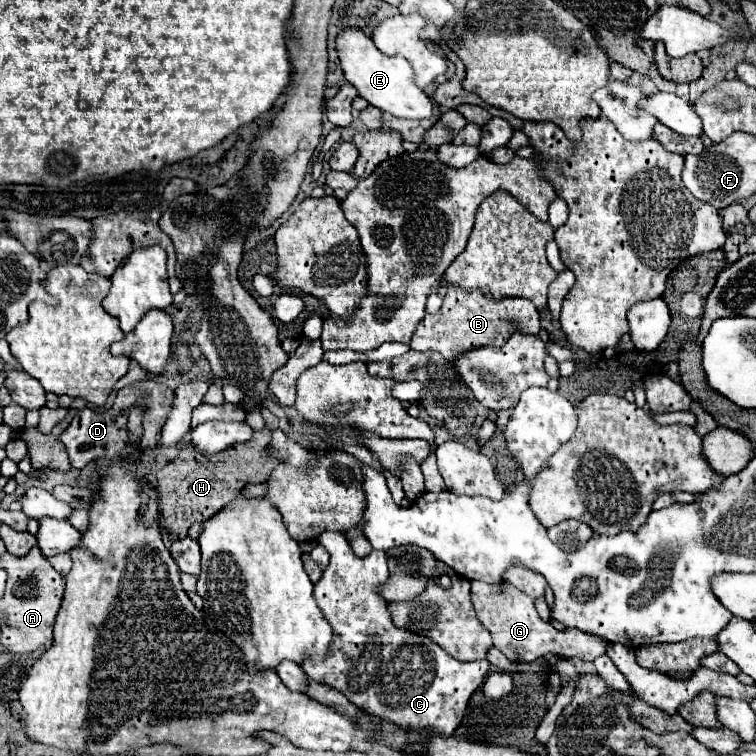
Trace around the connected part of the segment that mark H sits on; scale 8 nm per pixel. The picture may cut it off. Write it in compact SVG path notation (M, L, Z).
M271 429L255 431L251 441L231 445L229 449L215 455L203 455L201 451L195 451L191 443L187 443L181 453L157 473L157 493L163 529L177 539L185 539L187 529L193 523L203 523L207 521L207 517L213 517L223 507L223 503L235 499L245 485L267 481L269 473L275 469L275 465L279 465L279 459L267 455L269 441Z

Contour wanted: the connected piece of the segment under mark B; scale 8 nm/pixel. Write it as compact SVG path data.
M447 289L443 297L443 307L435 315L425 315L423 321L417 325L413 339L409 347L413 351L439 351L443 357L449 359L449 363L455 363L455 357L467 349L473 347L501 347L507 337L511 335L511 329L521 329L527 335L537 335L541 331L539 323L539 311L531 301L527 299L501 299L491 301L483 297L483 293L467 293L465 289Z

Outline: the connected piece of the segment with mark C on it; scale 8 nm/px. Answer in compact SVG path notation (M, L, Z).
M325 531L317 541L331 555L327 569L315 583L315 599L333 629L333 641L329 645L331 649L327 649L325 659L317 663L309 663L305 659L301 663L301 669L307 673L307 677L341 691L353 705L359 705L359 709L371 715L387 717L389 721L395 721L405 729L433 729L445 735L453 733L465 715L469 697L483 683L485 675L488 675L489 663L485 659L473 662L457 661L427 637L397 629L391 623L387 603L377 595L377 587L387 581L389 573L385 551L371 551L371 555L363 559L355 557L351 547L347 545L345 535L335 531Z

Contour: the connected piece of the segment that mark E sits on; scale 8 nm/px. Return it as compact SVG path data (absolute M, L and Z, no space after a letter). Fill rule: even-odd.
M345 27L337 35L337 55L341 61L341 69L345 75L345 81L355 85L357 95L369 101L369 105L391 113L395 117L405 119L425 119L431 117L433 105L431 99L413 83L413 69L401 55L385 55L381 53L369 35L365 35L357 27Z

